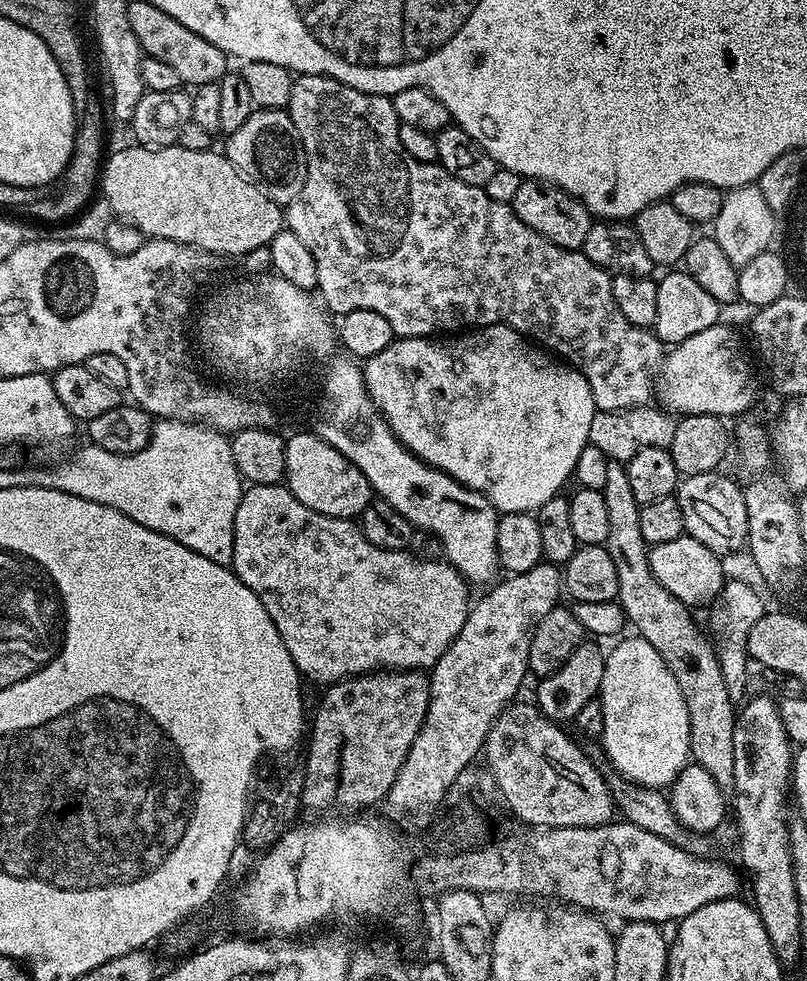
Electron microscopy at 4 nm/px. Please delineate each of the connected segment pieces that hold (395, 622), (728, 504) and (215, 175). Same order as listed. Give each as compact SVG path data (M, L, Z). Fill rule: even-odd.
M283 483L254 484L243 489L238 502L238 514L234 518L234 558L230 567L242 583L250 586L254 594L258 594L262 606L270 614L270 622L274 622L282 642L286 642L286 650L290 650L290 658L294 658L301 677L305 681L313 680L321 686L336 684L340 680L351 680L353 676L366 676L381 670L431 670L438 662L438 658L446 654L450 642L458 638L470 607L469 585L451 564L440 558L420 560L408 550L402 552L382 550L364 537L359 523L318 514L310 510L310 506L302 506L302 502L298 502L298 498L294 498L294 494Z
M717 470L685 476L677 483L674 493L682 510L685 533L717 554L736 552L739 548L741 551L748 542L748 515L743 487L722 473L723 471Z
M179 143L171 144L168 148L145 148L143 146L131 146L132 148L124 148L121 152L116 152L107 157L102 164L102 192L104 188L104 196L108 199L108 204L112 207L111 215L116 218L123 218L137 228L144 237L153 240L169 240L170 242L182 242L183 244L192 244L196 248L200 248L204 252L210 252L217 257L220 256L237 256L243 258L249 252L258 250L259 248L268 247L269 242L280 233L285 227L286 216L282 211L281 205L275 204L260 187L247 176L240 173L235 166L228 161L227 155L216 153L216 150L203 152L202 150L186 150L180 147Z

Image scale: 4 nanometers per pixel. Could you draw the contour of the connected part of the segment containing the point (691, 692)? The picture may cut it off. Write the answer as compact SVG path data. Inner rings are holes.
M616 462L609 463L606 470L606 486L602 490L606 498L606 510L610 517L610 534L608 535L608 543L606 545L611 560L614 562L614 570L618 570L618 603L624 607L624 612L628 616L628 624L631 625L638 635L646 642L650 642L650 646L654 646L654 650L658 650L658 654L662 654L662 662L666 662L666 666L670 666L670 670L674 674L674 678L678 678L678 686L682 686L682 698L686 698L686 710L690 714L690 742L692 743L692 756L701 765L699 766L703 771L710 774L710 778L714 778L714 782L721 791L728 792L733 789L735 785L734 780L734 730L736 729L736 716L734 715L734 703L727 696L726 682L723 681L722 666L719 664L717 651L714 649L713 643L710 643L700 633L698 625L692 621L689 605L684 604L678 598L674 598L674 594L670 594L670 590L666 590L662 586L662 582L658 582L658 578L654 578L654 570L650 570L650 562L648 561L648 553L650 545L642 538L642 530L640 529L640 510L641 504L634 498L634 490L630 490L630 478L628 477L628 469L623 463L616 464Z

